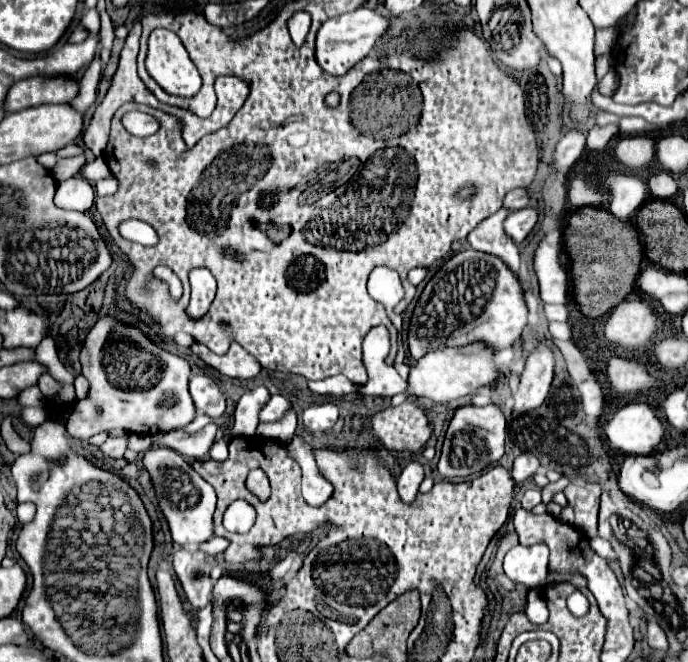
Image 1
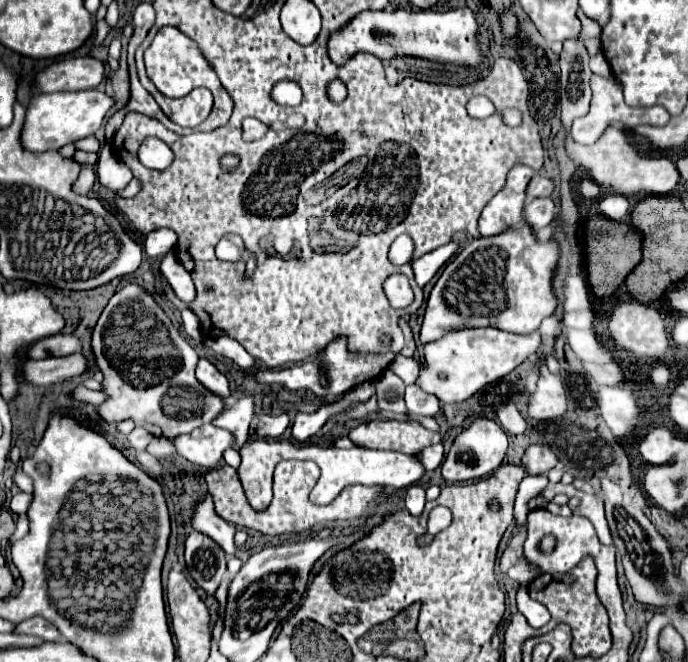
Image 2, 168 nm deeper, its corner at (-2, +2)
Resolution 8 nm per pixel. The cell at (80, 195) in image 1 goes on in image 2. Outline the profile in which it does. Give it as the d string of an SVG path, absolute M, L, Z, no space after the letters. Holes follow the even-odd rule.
M85 165L85 167L81 169L81 173L79 173L79 179L75 181L75 191L87 195L87 193L91 191L93 183L95 183L95 171L93 171L93 167Z

